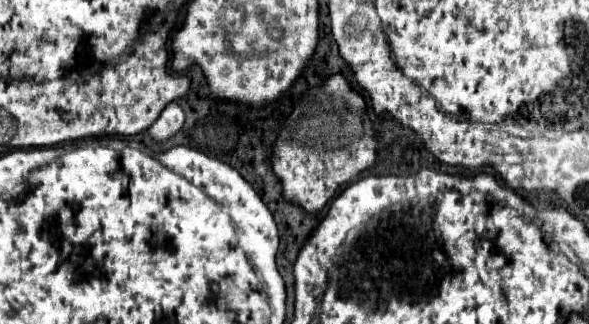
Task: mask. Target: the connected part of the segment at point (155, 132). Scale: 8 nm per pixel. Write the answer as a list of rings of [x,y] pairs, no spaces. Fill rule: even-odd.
[[[164,109],[162,115],[160,115],[160,119],[148,129],[148,135],[152,137],[152,141],[162,143],[162,141],[174,137],[182,129],[182,125],[184,125],[184,111],[182,109]],[[168,113],[170,113],[168,119],[172,119],[172,113],[176,115],[176,123],[162,123],[164,115],[168,115]]]

